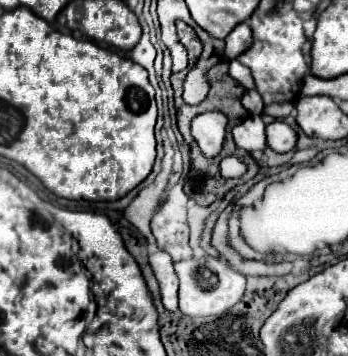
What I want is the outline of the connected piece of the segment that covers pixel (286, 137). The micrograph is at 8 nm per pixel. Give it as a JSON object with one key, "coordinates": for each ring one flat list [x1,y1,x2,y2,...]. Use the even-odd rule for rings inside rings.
{"coordinates":[[275,120,267,126,267,146,275,152,289,152,297,144,297,134,285,122]]}

